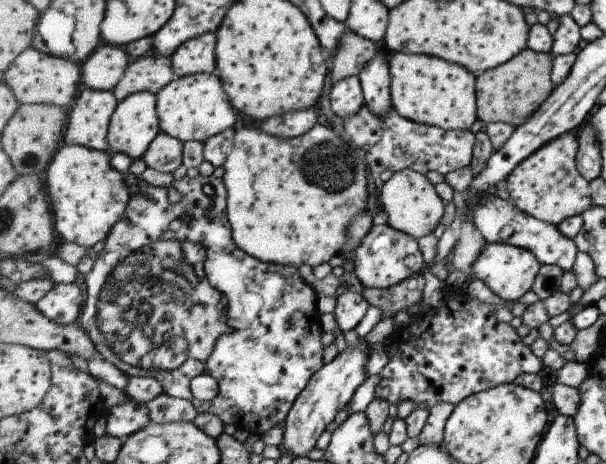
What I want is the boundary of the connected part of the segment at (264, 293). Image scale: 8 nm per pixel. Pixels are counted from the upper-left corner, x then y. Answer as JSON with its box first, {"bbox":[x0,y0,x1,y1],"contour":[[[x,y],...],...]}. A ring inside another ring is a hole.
{"bbox":[79,174,325,437],"contour":[[[203,174],[194,178],[184,176],[175,182],[175,188],[183,195],[175,204],[169,202],[167,187],[143,186],[133,193],[124,218],[103,241],[103,250],[91,271],[85,275],[86,301],[79,325],[92,336],[101,358],[113,363],[130,377],[157,378],[164,384],[164,394],[192,401],[199,413],[220,416],[225,424],[248,430],[254,437],[277,424],[284,430],[285,419],[293,404],[307,388],[311,377],[325,364],[321,340],[324,331],[317,308],[318,295],[301,278],[298,267],[264,263],[237,246],[228,219],[228,190],[223,178]],[[205,184],[215,186],[217,194],[213,198],[203,192]],[[173,222],[179,224],[177,230],[171,230]],[[177,241],[201,243],[206,248],[208,256],[204,264],[205,273],[213,288],[227,296],[227,318],[235,332],[221,335],[213,354],[204,361],[191,357],[177,368],[129,364],[107,342],[101,328],[101,296],[105,296],[105,283],[117,266],[134,252],[149,246],[150,252],[155,250],[157,260],[163,262],[173,254],[169,252],[167,242]],[[201,374],[217,380],[219,389],[212,401],[200,401],[191,394],[191,380]]]}

